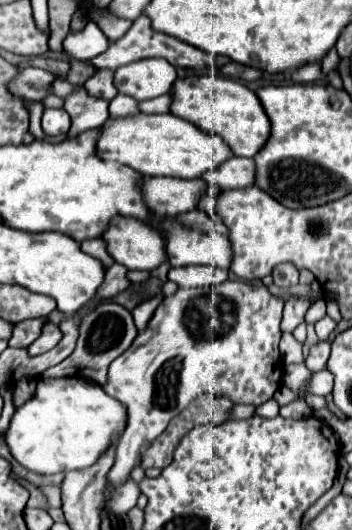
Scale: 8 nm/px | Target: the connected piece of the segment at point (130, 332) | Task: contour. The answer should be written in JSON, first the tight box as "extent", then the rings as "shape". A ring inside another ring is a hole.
{"extent":[44,302,138,386],"shape":[[[104,302],[100,304],[96,310],[92,310],[90,314],[86,314],[80,324],[78,324],[78,344],[76,350],[58,366],[52,366],[50,370],[46,370],[44,376],[48,378],[58,378],[58,376],[82,376],[82,378],[90,378],[96,384],[104,386],[108,380],[108,366],[114,358],[118,358],[136,338],[138,328],[132,320],[132,314],[114,302]]]}

